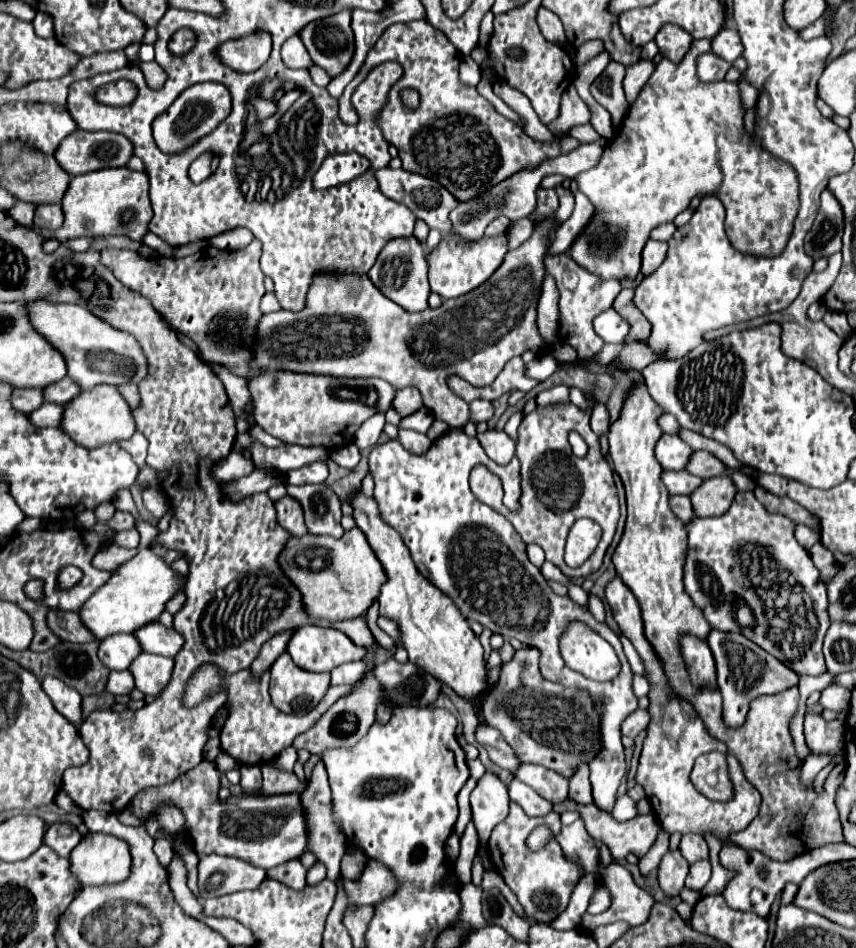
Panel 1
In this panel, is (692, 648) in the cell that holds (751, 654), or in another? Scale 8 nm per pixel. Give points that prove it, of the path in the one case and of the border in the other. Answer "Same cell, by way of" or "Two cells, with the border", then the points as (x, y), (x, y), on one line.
Two cells, with the border (707, 641), (710, 650), (713, 651), (712, 656), (714, 657), (716, 667), (716, 686)

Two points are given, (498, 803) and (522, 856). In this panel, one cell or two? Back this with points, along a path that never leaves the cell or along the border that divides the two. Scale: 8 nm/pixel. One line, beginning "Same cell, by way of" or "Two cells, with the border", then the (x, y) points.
Two cells, with the border (486, 846), (489, 842), (492, 830), (497, 825), (500, 825), (508, 817), (508, 814), (510, 813), (511, 801)

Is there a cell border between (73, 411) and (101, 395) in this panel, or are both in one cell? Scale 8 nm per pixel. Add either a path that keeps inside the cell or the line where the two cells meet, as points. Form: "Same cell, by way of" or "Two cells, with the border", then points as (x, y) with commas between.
Same cell, by way of (87, 402)

